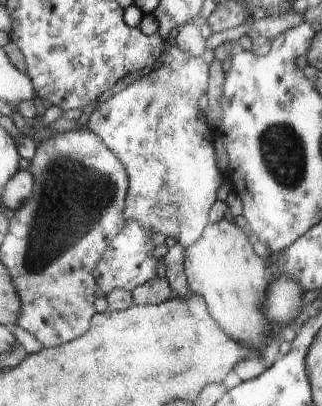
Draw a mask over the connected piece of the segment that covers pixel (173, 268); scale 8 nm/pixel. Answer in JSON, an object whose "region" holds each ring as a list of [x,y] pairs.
{"region":[[[174,243],[161,259],[161,264],[165,266],[165,276],[173,288],[173,295],[182,298],[190,294],[189,277],[185,270],[186,254],[186,248]]]}

